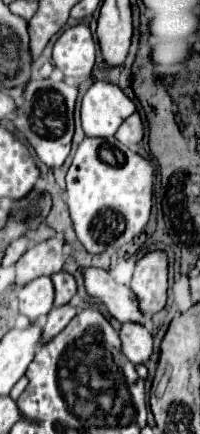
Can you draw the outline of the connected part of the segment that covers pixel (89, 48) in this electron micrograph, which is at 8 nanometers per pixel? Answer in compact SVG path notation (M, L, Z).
M88 25L68 27L54 43L52 61L64 75L88 79L96 59L96 43Z

